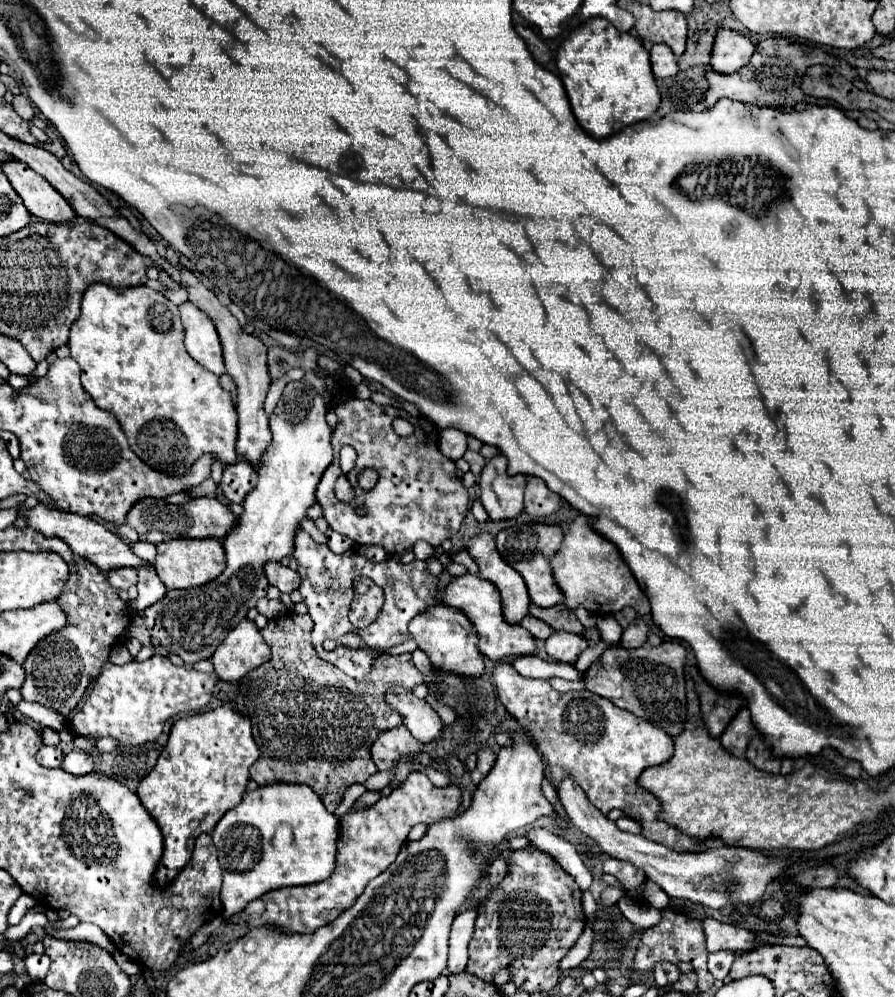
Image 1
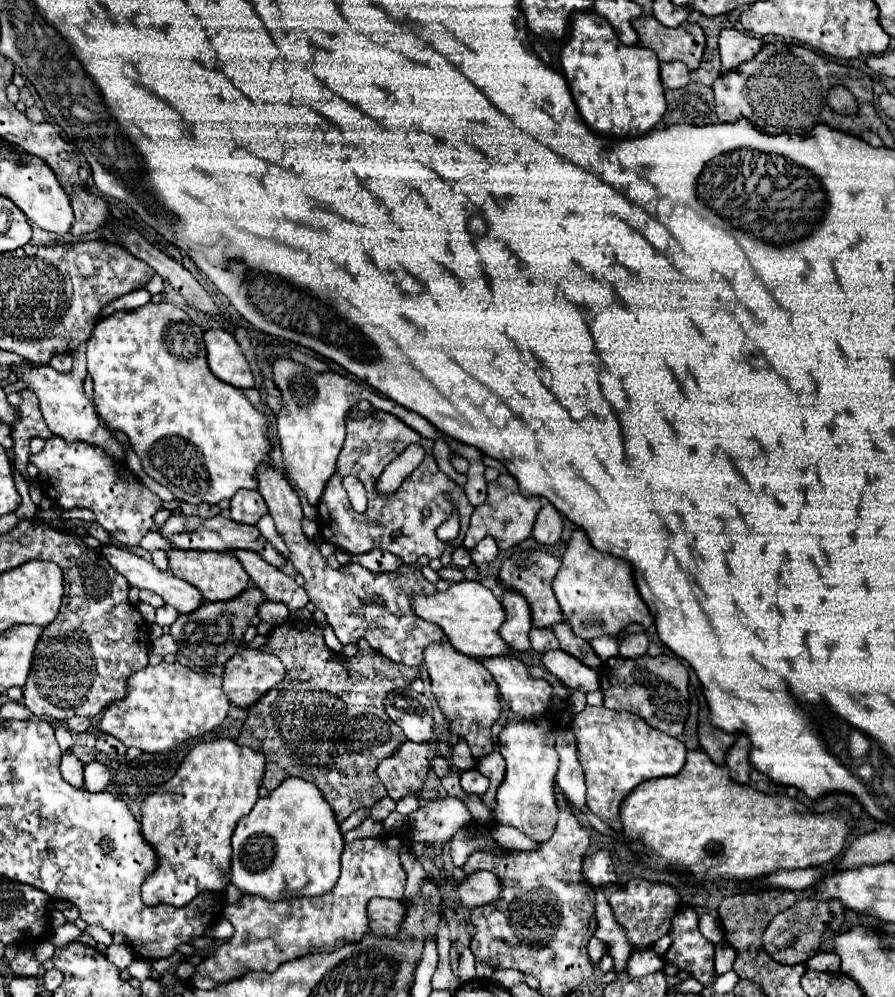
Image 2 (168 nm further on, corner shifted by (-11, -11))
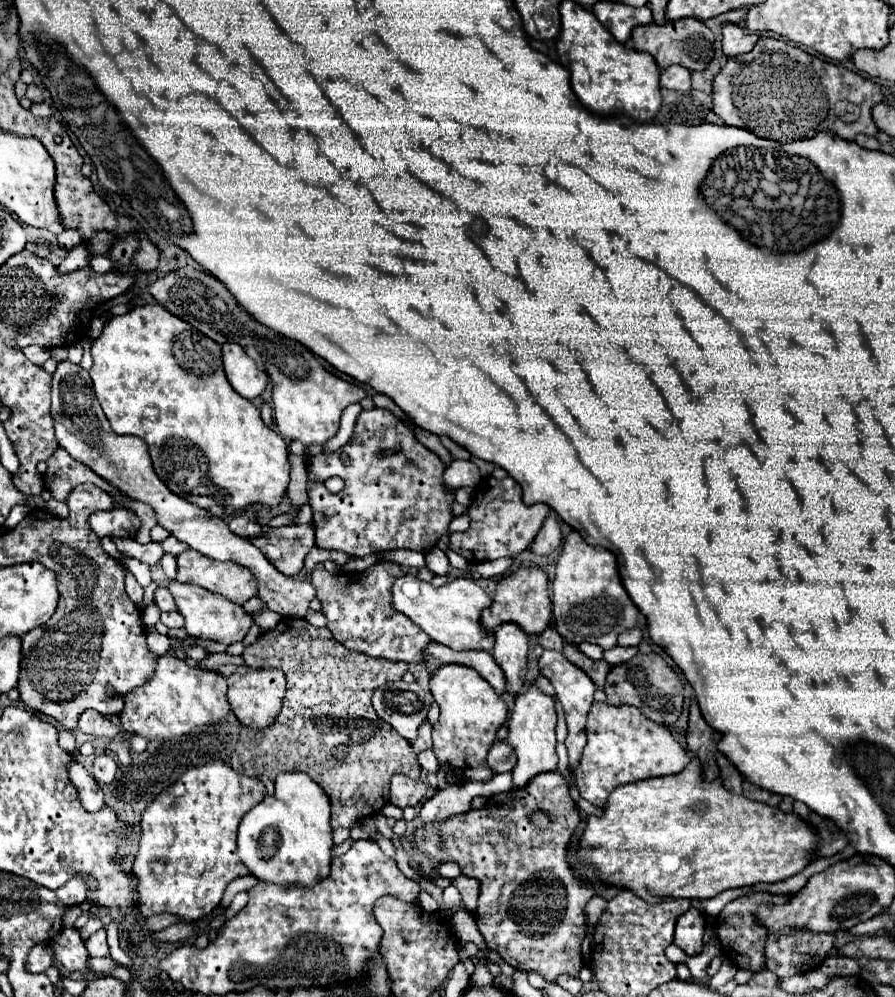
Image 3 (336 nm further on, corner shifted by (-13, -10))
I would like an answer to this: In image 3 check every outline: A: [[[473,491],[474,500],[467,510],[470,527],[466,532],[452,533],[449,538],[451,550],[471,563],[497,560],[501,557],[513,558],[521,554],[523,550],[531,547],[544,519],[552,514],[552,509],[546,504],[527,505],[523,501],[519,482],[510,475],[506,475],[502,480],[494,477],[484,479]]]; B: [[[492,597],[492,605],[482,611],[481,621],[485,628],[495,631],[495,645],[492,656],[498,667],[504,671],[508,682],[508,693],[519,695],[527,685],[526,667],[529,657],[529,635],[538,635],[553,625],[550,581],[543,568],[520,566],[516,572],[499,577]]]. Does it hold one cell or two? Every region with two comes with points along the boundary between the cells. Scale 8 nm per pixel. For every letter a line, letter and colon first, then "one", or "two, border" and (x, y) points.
A: one
B: two, border (495, 630), (503, 621), (513, 621), (529, 634)

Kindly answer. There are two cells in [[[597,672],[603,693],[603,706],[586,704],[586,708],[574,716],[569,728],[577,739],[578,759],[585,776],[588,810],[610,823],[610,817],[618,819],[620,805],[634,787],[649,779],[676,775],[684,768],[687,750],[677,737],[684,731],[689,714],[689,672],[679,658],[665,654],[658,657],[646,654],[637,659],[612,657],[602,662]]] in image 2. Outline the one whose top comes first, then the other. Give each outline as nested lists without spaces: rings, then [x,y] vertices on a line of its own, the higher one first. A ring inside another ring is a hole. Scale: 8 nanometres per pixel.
[[[646,654],[637,659],[616,656],[602,662],[597,672],[604,707],[638,715],[649,727],[665,735],[677,738],[682,734],[689,714],[689,672],[679,658],[665,654],[658,657]]]
[[[586,704],[569,726],[577,739],[588,810],[607,823],[610,817],[618,819],[620,805],[634,787],[649,779],[676,775],[684,768],[687,758],[684,743],[649,727],[644,719],[630,712],[614,712],[604,706]]]

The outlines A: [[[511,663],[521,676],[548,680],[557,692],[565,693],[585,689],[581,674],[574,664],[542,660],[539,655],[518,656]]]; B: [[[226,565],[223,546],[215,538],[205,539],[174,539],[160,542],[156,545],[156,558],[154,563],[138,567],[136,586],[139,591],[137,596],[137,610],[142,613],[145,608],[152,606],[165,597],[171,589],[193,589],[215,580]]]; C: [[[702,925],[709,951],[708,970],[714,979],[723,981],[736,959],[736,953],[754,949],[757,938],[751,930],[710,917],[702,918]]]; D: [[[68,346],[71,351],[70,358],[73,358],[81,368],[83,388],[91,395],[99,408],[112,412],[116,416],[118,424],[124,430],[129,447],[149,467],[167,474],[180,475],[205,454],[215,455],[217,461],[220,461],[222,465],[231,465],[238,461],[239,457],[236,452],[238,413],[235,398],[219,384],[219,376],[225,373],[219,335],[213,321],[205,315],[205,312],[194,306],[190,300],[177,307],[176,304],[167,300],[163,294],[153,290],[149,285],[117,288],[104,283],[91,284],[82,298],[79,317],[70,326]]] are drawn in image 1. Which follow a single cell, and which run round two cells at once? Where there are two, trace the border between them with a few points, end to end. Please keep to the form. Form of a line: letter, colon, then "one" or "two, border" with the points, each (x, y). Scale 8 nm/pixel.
A: two, border (547, 679), (552, 676), (563, 677), (569, 680), (581, 679)
B: two, border (154, 563), (156, 575), (168, 589)
C: two, border (709, 953), (717, 950), (732, 950), (735, 953)
D: two, border (178, 307), (186, 351), (218, 377)

